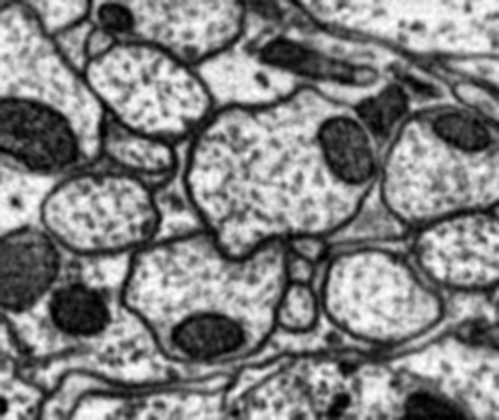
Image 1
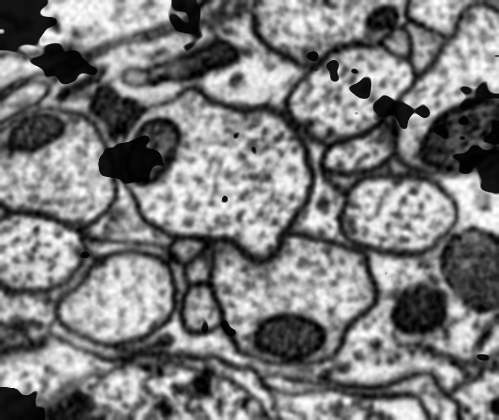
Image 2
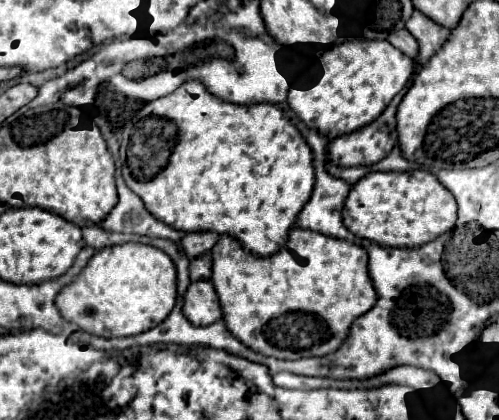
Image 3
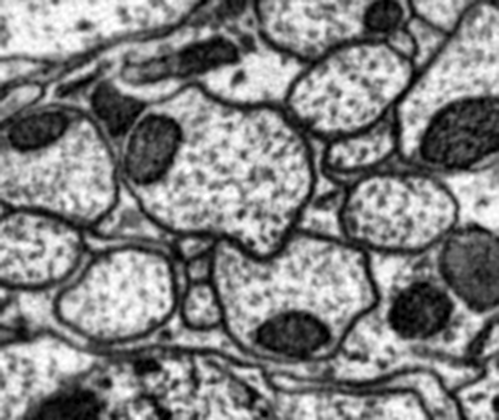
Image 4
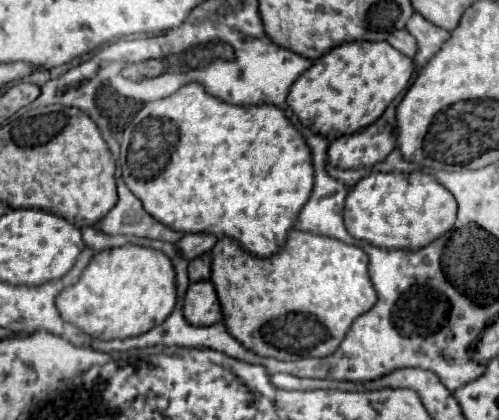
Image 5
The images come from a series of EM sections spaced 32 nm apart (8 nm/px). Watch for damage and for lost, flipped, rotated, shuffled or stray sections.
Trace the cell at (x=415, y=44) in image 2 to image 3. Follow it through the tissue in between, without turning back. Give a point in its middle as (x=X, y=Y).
(x=431, y=36)

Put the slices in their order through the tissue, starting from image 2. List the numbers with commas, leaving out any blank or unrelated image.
2, 1, 4, 5, 3

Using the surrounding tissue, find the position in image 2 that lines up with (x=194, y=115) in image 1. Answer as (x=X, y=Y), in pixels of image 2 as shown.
(x=304, y=115)

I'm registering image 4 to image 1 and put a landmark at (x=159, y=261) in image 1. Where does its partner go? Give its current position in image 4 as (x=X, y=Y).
(x=339, y=261)

